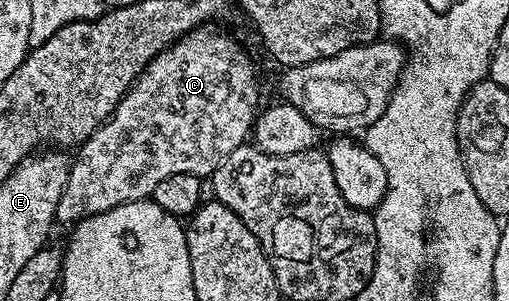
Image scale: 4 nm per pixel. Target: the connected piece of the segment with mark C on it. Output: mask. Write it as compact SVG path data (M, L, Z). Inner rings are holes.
M211 23L198 25L193 31L185 34L180 41L175 41L167 49L162 49L147 64L147 70L135 80L135 84L121 99L121 103L117 103L117 107L107 118L106 123L90 139L78 146L76 153L79 154L74 154L71 170L69 171L69 183L65 183L65 191L61 195L61 203L57 203L56 222L68 221L68 223L74 223L82 221L85 217L91 217L94 213L109 211L121 203L148 200L154 194L157 183L162 183L164 179L169 179L169 175L185 175L188 173L204 179L210 178L211 172L225 159L229 159L229 155L233 155L233 151L237 151L237 147L241 147L252 136L257 110L260 108L259 81L255 78L255 65L251 62L250 55L229 34L218 33L214 29L215 27Z

